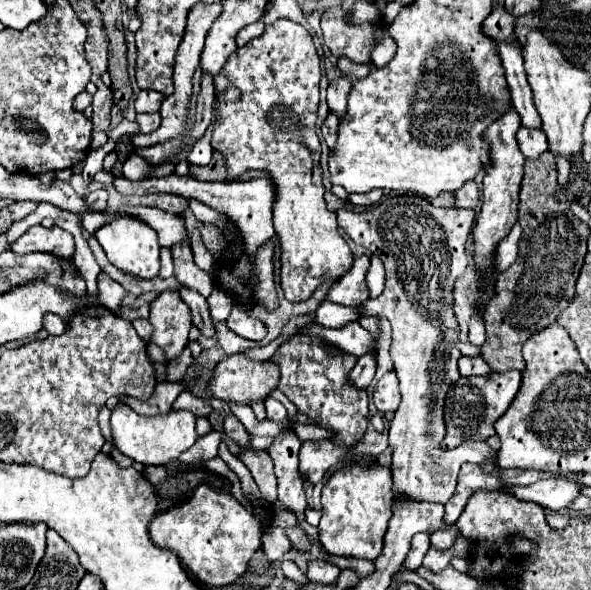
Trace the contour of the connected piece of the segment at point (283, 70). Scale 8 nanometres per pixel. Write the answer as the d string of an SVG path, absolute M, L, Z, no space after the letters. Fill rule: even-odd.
M277 19L267 25L261 37L255 37L245 47L237 48L227 59L223 71L215 77L215 97L219 99L221 121L215 125L211 145L227 159L229 173L225 181L237 179L247 169L267 169L271 173L271 181L277 187L273 225L281 241L281 287L285 299L289 301L305 301L321 283L341 279L353 263L353 253L339 235L337 217L327 209L323 199L325 189L319 165L321 143L315 133L319 77L321 57L313 37L303 25L291 19Z

